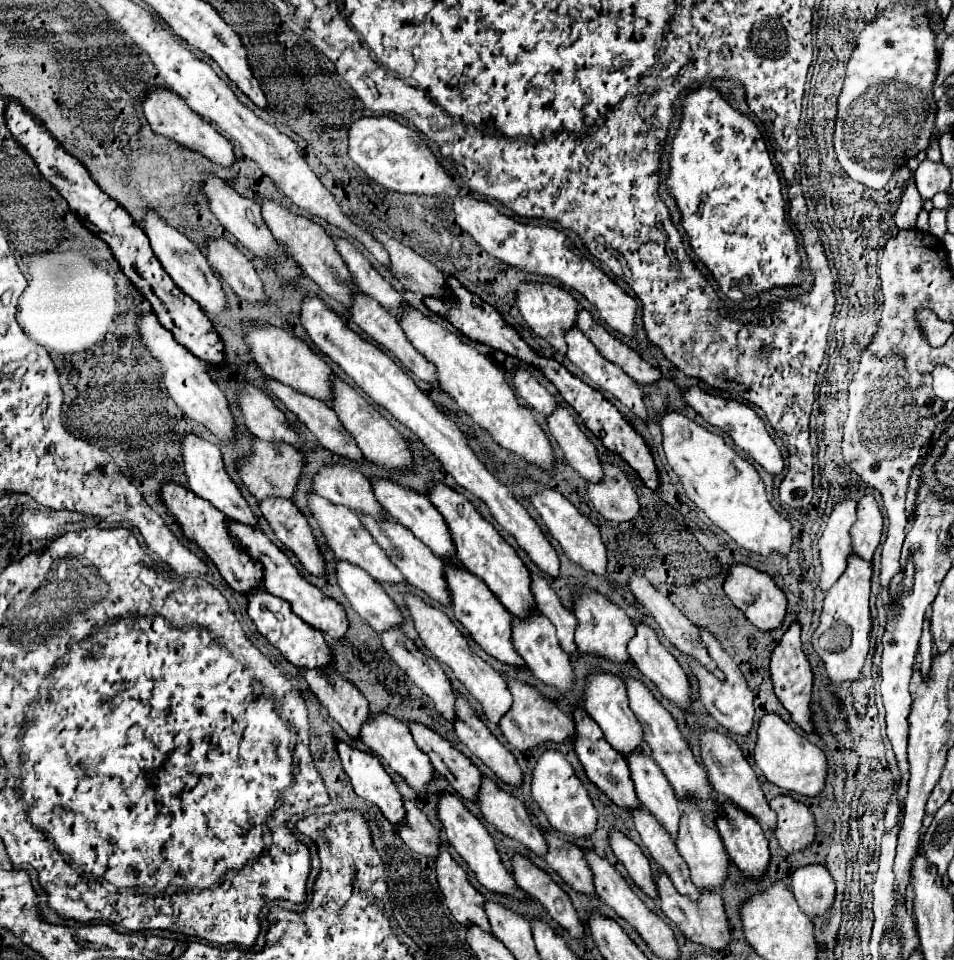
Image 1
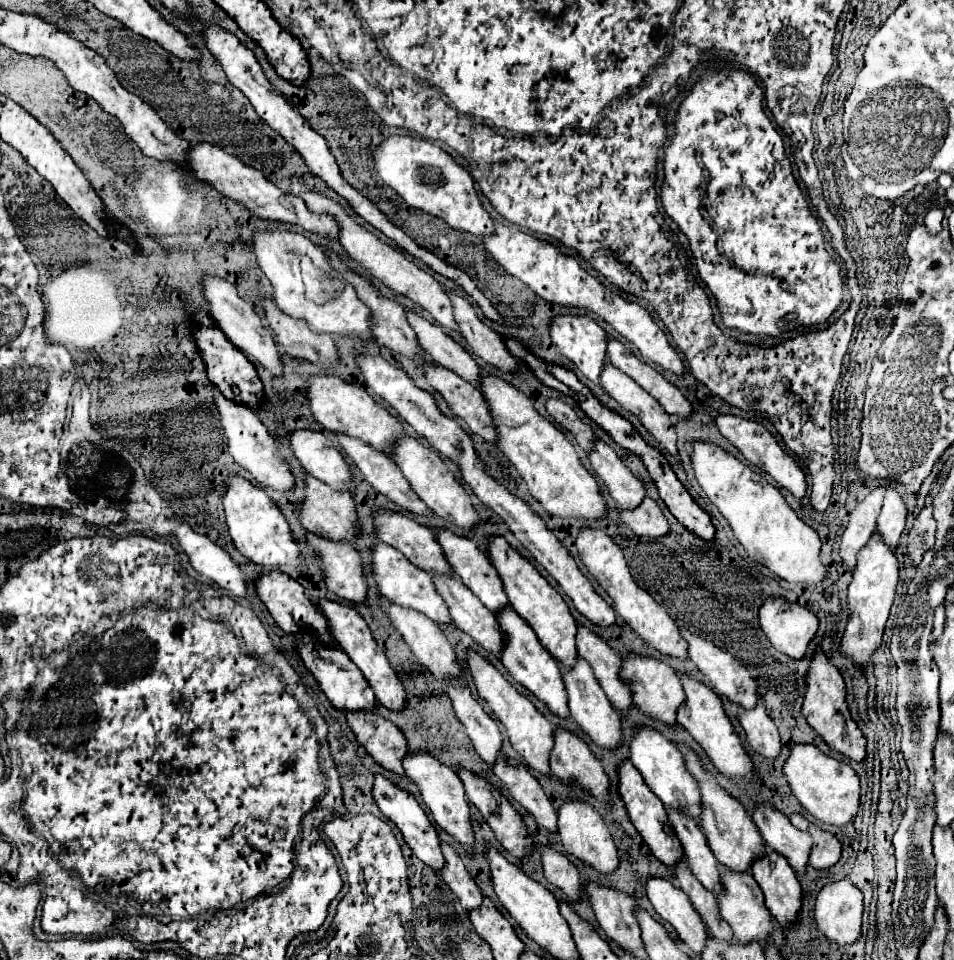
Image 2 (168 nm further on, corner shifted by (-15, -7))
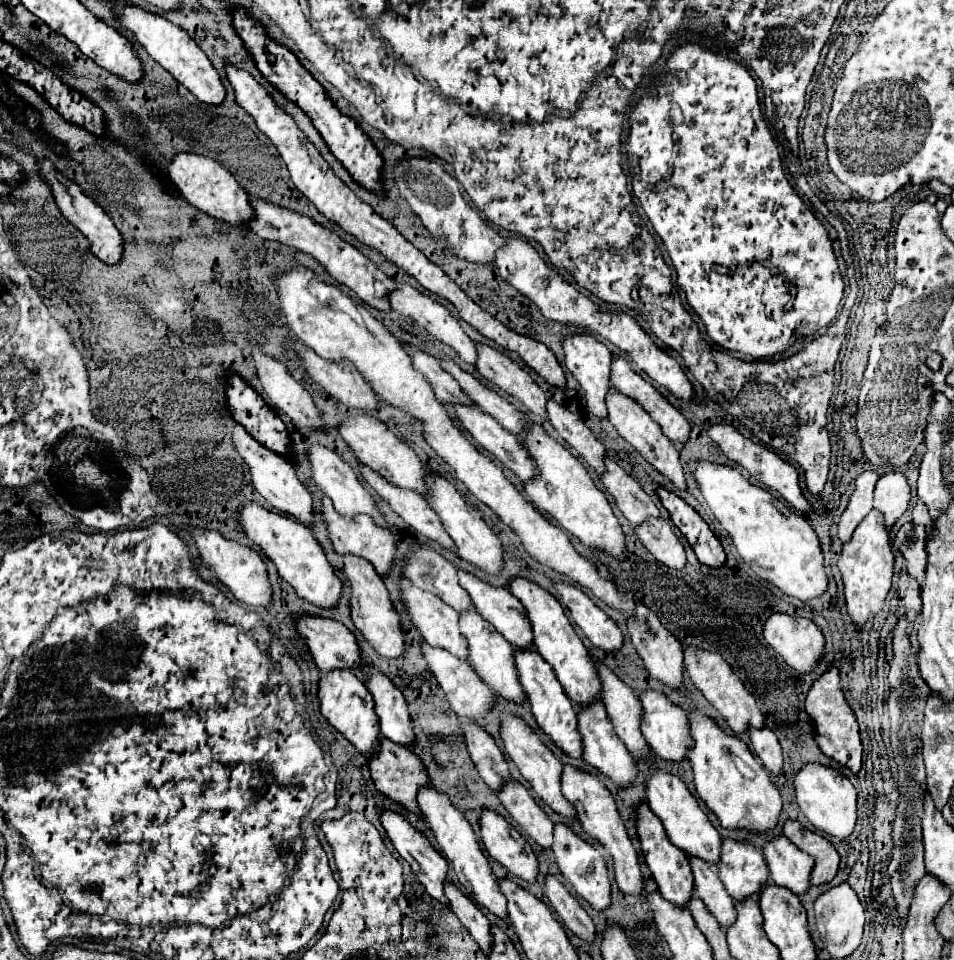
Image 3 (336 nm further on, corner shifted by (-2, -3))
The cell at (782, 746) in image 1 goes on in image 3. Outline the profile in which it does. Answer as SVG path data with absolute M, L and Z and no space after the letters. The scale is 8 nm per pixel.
M814 762L804 764L794 776L794 790L800 810L812 822L814 828L836 838L846 838L852 834L856 824L856 790L840 770Z

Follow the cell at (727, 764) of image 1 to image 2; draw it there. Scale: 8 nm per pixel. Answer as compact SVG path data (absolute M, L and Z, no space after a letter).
M761 804L753 812L753 822L759 828L767 848L781 854L795 870L795 874L803 876L807 872L809 852L813 846L811 836L797 830L787 816L775 812L775 808L771 808L769 804Z

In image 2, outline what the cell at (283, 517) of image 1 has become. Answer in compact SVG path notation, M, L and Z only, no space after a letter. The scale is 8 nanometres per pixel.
M307 534L307 544L317 548L325 570L327 588L349 602L367 600L367 580L363 576L363 560L353 546L345 542L329 542Z

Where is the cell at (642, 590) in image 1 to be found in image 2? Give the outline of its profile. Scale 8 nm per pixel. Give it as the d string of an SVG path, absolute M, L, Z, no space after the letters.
M681 630L681 634L685 636L685 640L689 642L689 658L695 662L695 666L703 672L703 676L711 682L713 690L719 696L729 698L733 704L739 704L745 710L755 708L757 704L757 682L750 676L747 668L728 652L723 652L719 648L715 648L711 642L689 634L687 630Z

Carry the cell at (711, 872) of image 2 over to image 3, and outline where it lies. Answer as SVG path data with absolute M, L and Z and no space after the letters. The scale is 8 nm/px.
M688 856L692 874L694 874L694 896L704 900L706 908L716 916L716 920L726 928L736 920L734 910L734 898L722 888L722 882L710 864L704 860L694 860L694 856Z

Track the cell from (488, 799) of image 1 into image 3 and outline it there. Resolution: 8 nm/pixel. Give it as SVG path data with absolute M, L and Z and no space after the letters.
M552 874L546 876L544 880L544 894L548 896L552 908L558 912L558 916L562 918L562 922L580 938L584 938L586 942L594 940L596 934L596 926L592 922L592 918L586 914L586 910L580 906L578 898L574 898L568 888Z

